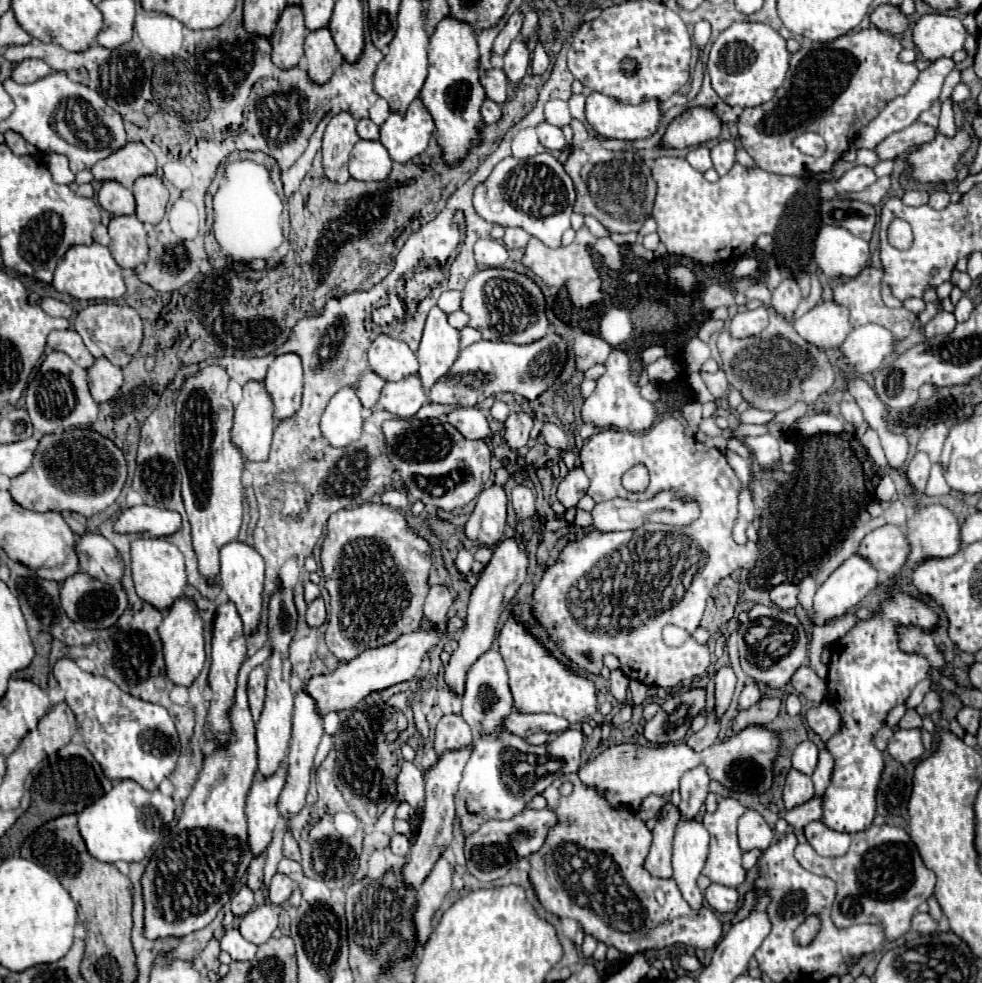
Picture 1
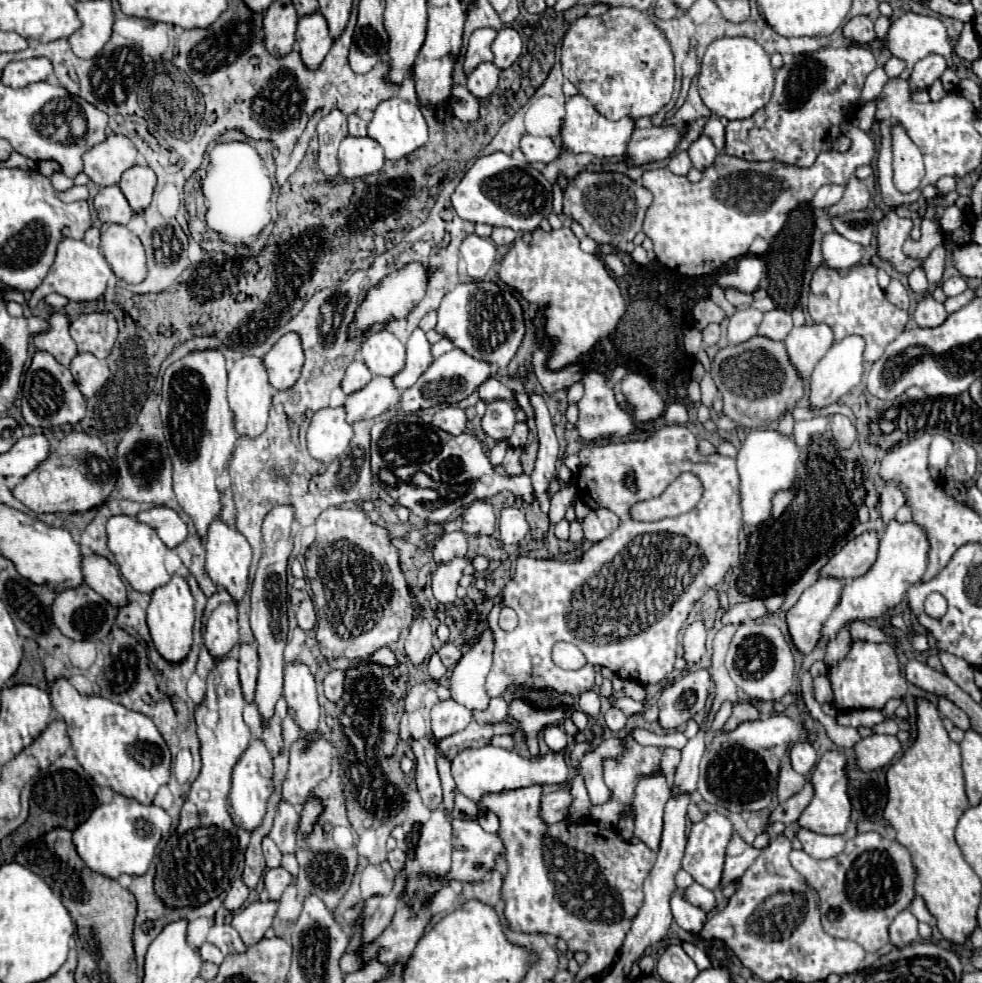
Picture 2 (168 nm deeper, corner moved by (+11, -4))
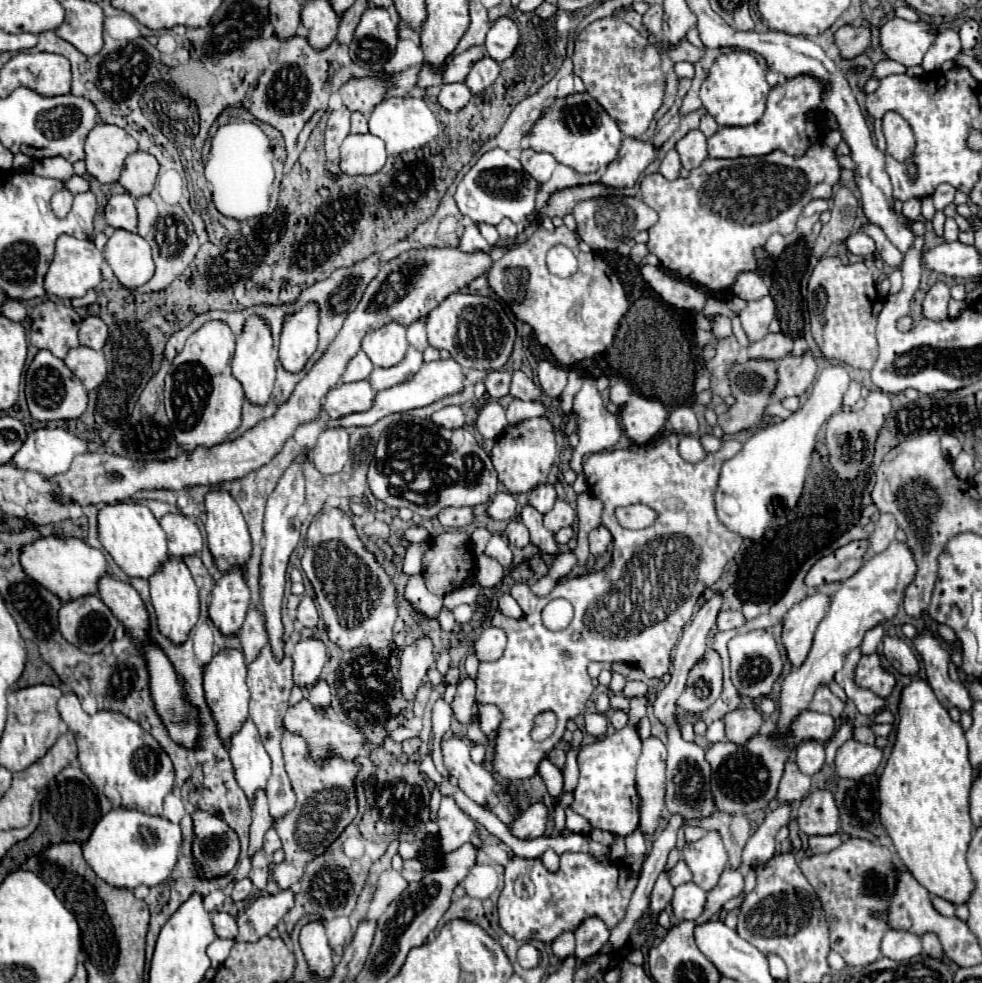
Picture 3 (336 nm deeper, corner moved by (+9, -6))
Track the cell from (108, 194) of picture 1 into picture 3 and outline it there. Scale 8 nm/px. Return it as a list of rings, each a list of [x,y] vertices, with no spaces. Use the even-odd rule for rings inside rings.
[[[129,193],[111,195],[105,205],[105,221],[115,229],[125,229],[135,233],[137,231],[137,211],[135,199]]]

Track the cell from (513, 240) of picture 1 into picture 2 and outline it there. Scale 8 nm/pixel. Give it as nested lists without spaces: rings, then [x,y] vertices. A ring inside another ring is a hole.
[[[493,227],[493,235],[491,239],[497,243],[497,245],[511,245],[515,241],[517,233],[509,227]]]

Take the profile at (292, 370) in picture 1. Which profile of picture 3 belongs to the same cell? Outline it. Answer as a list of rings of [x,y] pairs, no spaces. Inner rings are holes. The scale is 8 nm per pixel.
[[[313,303],[305,305],[299,313],[285,317],[279,343],[279,361],[285,371],[303,371],[305,363],[317,349],[317,323],[319,309]]]

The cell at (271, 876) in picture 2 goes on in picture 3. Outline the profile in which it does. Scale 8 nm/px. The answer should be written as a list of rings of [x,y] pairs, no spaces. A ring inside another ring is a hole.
[[[287,731],[283,733],[281,747],[285,755],[285,769],[289,773],[293,791],[297,795],[297,805],[281,821],[273,821],[273,827],[283,841],[285,861],[275,865],[271,875],[273,875],[273,881],[279,885],[279,889],[289,889],[293,883],[301,879],[305,865],[317,853],[321,855],[339,837],[339,833],[355,819],[357,799],[355,799],[353,779],[357,773],[357,765],[351,761],[343,761],[339,757],[329,759],[325,765],[317,765],[307,755],[305,741]]]

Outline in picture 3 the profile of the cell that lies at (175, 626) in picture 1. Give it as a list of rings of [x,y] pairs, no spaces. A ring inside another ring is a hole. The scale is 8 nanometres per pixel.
[[[175,559],[163,563],[161,571],[155,573],[153,577],[149,577],[149,585],[151,585],[151,603],[155,607],[159,631],[167,639],[171,639],[171,643],[175,643],[175,645],[185,643],[189,631],[193,629],[193,625],[199,619],[199,591],[197,591],[197,585],[195,585],[187,565],[183,561],[175,561]]]

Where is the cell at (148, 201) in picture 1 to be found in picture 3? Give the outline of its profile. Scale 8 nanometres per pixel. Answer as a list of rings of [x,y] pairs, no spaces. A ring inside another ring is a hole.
[[[137,151],[125,159],[125,169],[121,173],[119,183],[125,187],[125,191],[133,197],[149,195],[155,187],[159,163],[153,155]]]

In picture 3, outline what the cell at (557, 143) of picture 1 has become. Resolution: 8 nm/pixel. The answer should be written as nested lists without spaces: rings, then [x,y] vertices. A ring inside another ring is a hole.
[[[523,149],[523,153],[521,153],[521,165],[539,183],[545,183],[551,177],[553,169],[557,167],[557,161],[555,161],[553,155],[531,151],[531,149]]]

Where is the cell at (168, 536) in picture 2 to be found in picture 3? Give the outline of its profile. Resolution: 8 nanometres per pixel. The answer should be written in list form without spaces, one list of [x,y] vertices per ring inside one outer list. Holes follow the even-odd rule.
[[[167,513],[159,519],[161,529],[167,533],[171,555],[193,555],[203,547],[203,537],[199,527],[181,513]]]

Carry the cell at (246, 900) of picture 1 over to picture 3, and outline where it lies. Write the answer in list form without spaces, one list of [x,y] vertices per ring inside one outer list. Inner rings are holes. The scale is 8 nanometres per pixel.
[[[249,879],[237,881],[237,883],[235,883],[235,889],[233,889],[233,893],[231,893],[231,899],[233,899],[233,901],[243,901],[243,899],[251,893],[251,887],[253,887],[253,883],[251,883]]]

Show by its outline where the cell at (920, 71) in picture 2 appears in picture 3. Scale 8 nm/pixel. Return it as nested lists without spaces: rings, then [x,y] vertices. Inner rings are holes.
[[[945,29],[937,35],[937,39],[933,41],[933,45],[929,47],[921,67],[925,73],[935,73],[939,71],[939,67],[949,61],[955,59],[955,55],[961,51],[961,43],[959,43],[959,35],[953,29]]]

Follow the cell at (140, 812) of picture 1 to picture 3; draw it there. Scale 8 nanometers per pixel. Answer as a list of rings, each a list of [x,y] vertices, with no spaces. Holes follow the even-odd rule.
[[[111,809],[105,813],[89,839],[83,845],[83,857],[89,867],[109,885],[121,889],[135,889],[137,885],[155,887],[163,883],[173,865],[177,863],[177,851],[181,845],[181,829],[157,815],[147,815],[135,809]]]

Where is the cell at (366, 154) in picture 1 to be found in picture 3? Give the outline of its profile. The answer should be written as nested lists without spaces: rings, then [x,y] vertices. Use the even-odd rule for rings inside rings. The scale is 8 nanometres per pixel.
[[[367,133],[367,135],[347,135],[341,145],[341,171],[345,175],[373,175],[379,173],[385,165],[387,151],[385,143]]]

